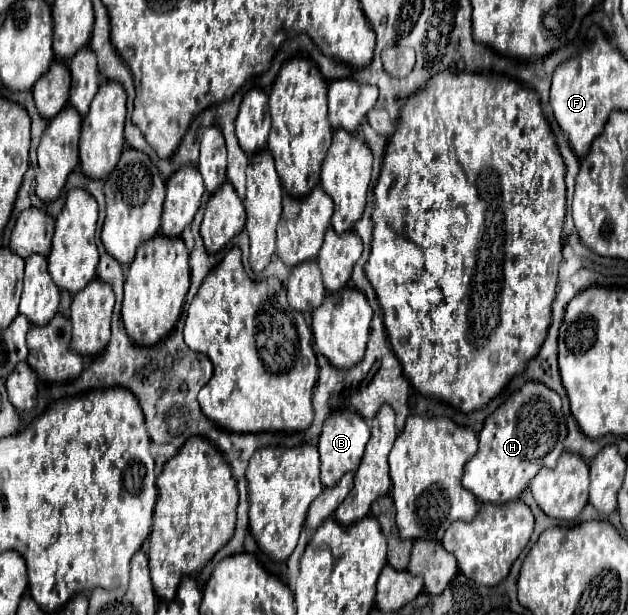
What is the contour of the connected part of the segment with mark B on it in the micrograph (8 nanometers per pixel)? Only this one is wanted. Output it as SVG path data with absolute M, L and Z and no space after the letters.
M333 412L325 420L323 432L319 436L319 454L321 454L321 482L325 486L335 486L345 472L355 472L363 458L365 444L369 440L369 426L357 412Z

